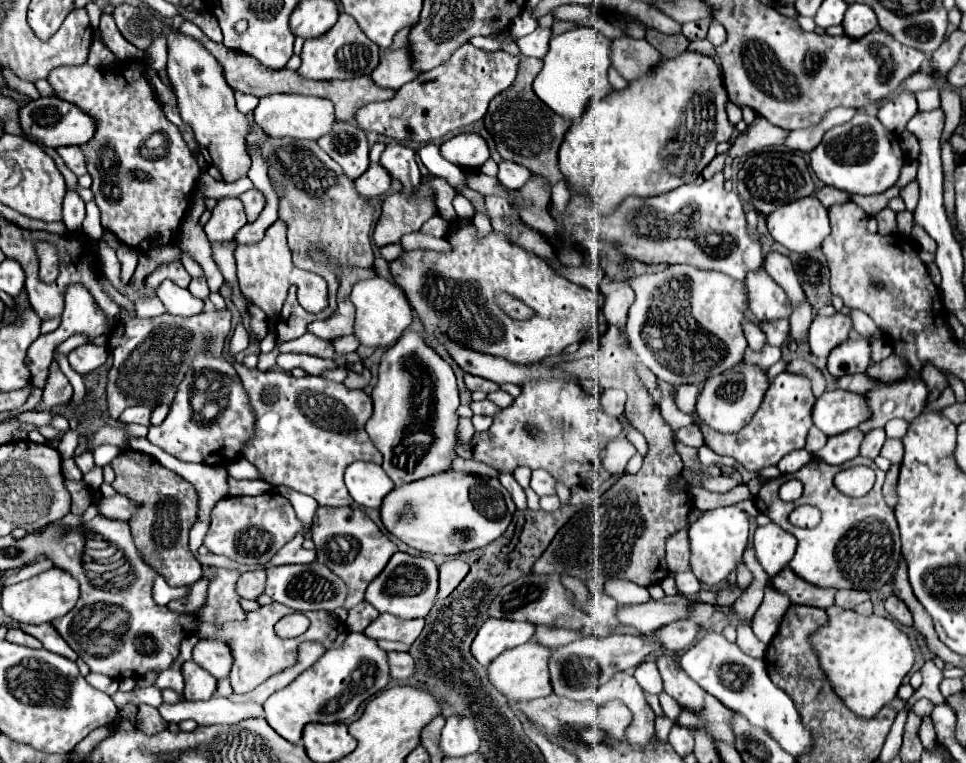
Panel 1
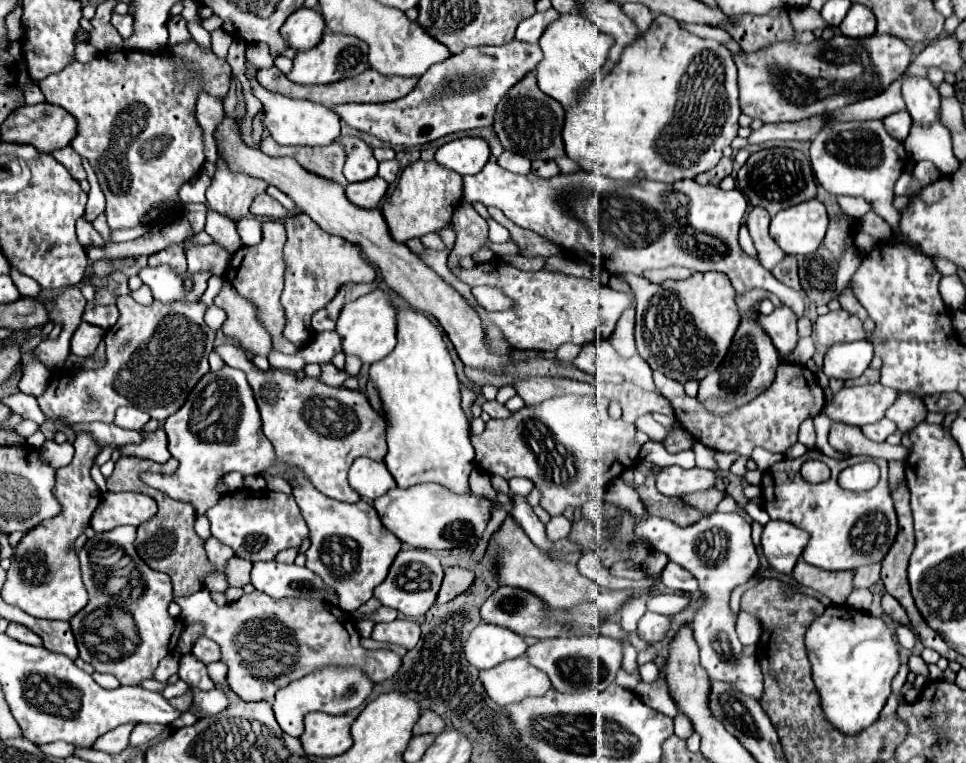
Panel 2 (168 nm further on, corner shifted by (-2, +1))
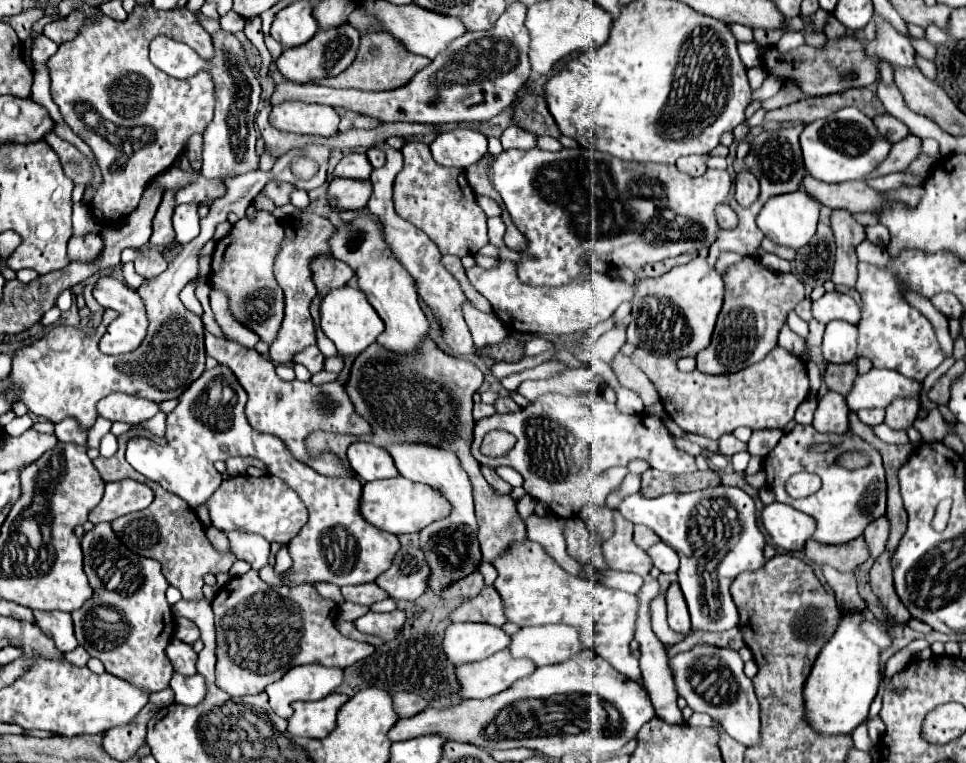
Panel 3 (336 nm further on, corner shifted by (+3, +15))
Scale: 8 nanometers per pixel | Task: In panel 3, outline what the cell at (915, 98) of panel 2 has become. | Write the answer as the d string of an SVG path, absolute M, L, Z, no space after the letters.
M873 15L873 19L877 21L877 37L871 43L871 53L879 53L891 67L915 67L917 53L911 41L887 25L879 15Z

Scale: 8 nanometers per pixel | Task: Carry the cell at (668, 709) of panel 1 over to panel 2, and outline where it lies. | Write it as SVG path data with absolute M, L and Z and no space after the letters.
M650 661L650 663L640 665L640 675L642 675L642 681L654 683L658 679L658 667L656 667L656 663Z

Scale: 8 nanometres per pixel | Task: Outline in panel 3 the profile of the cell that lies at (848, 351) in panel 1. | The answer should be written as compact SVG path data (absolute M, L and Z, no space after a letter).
M831 321L823 335L823 357L829 363L851 363L857 357L857 325L845 321Z

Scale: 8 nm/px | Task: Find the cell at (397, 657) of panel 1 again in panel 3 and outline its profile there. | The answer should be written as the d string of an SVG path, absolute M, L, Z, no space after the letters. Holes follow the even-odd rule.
M249 571L243 577L233 577L215 597L213 601L213 613L215 613L215 625L217 625L217 685L231 693L231 695L255 695L261 693L269 683L281 679L291 667L305 665L305 663L321 663L325 667L341 667L353 665L355 661L361 661L375 653L375 647L369 643L353 641L345 635L341 635L335 627L339 605L335 601L323 599L313 585L283 585L283 587L271 587L265 581L261 581L257 571ZM241 631L247 631L245 637Z

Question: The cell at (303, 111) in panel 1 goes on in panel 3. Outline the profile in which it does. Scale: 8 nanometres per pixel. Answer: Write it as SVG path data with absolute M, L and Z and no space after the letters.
M283 101L271 109L269 121L279 131L301 133L301 135L323 135L329 137L337 131L339 115L329 105Z

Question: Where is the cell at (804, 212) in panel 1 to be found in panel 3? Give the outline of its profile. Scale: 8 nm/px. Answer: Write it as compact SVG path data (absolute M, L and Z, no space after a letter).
M797 189L793 193L783 193L783 195L771 197L771 201L767 201L767 205L761 209L761 213L757 217L757 227L771 241L791 247L791 249L799 249L799 247L807 245L809 239L815 235L817 221L819 221L819 201L815 197L811 197L807 191Z

